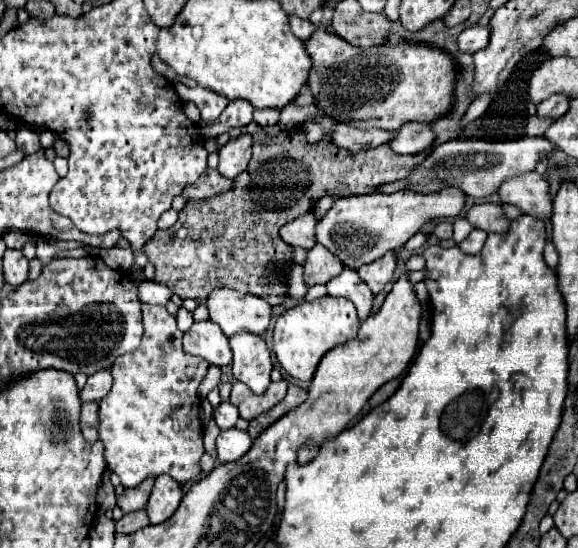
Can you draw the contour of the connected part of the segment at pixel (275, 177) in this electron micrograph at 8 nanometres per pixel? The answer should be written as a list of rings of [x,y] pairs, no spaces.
[[[258,128],[252,134],[252,142],[254,142],[252,160],[248,168],[234,178],[232,190],[208,200],[188,200],[184,210],[180,212],[178,222],[168,230],[156,230],[154,238],[144,246],[148,260],[156,266],[154,282],[166,284],[180,298],[192,298],[198,304],[204,304],[214,288],[234,288],[234,290],[248,290],[256,296],[262,296],[272,306],[284,304],[288,300],[286,268],[294,262],[294,256],[292,256],[294,248],[280,238],[278,234],[280,228],[296,220],[298,216],[312,212],[316,202],[322,196],[346,198],[354,194],[370,194],[378,186],[404,178],[408,172],[412,172],[432,154],[432,148],[430,148],[414,156],[400,156],[392,152],[388,144],[376,150],[352,154],[348,150],[334,146],[330,136],[316,144],[310,144],[302,128],[278,130],[274,136],[270,136],[264,128]]]

